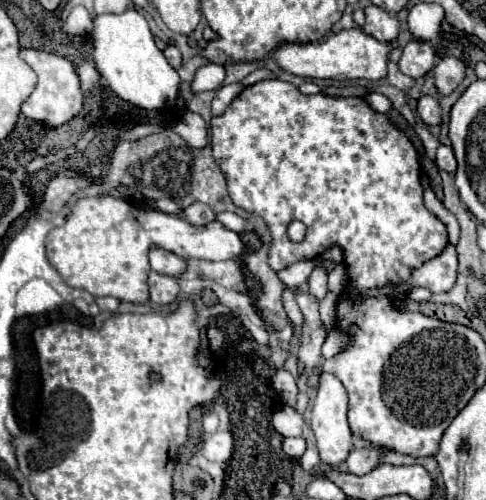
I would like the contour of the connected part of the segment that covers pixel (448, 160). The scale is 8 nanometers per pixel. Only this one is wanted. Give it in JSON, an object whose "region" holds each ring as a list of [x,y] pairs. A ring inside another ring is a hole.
{"region":[[[440,145],[440,147],[438,147],[436,165],[438,165],[438,169],[448,171],[448,173],[454,173],[454,171],[456,171],[456,157],[454,157],[452,147],[446,147],[446,145]]]}

